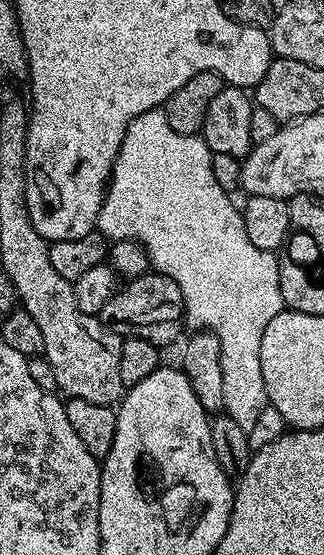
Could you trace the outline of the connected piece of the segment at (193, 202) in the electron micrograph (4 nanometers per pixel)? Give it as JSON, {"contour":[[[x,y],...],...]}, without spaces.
{"contour":[[[154,111],[136,117],[127,127],[113,173],[109,176],[109,188],[101,204],[99,232],[110,242],[137,241],[147,251],[150,266],[179,283],[185,304],[184,324],[188,328],[190,325],[190,330],[208,331],[219,339],[225,413],[249,433],[249,445],[256,451],[267,447],[267,443],[275,443],[275,439],[287,432],[283,415],[267,404],[263,370],[259,368],[263,331],[267,331],[267,323],[283,311],[279,283],[281,266],[276,252],[263,251],[247,239],[247,227],[238,202],[236,205],[231,194],[223,191],[215,179],[213,154],[204,136],[181,137],[179,131],[171,131],[171,123],[165,121],[164,112]]]}

